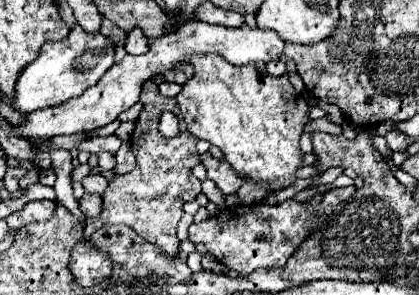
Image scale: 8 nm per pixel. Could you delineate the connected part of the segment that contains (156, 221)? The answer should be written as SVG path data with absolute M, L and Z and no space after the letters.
M154 79L144 83L140 93L140 103L144 105L140 117L136 119L134 133L130 137L130 147L136 157L136 167L130 173L124 173L110 181L108 193L104 193L104 211L98 219L90 219L92 225L114 225L122 223L132 227L140 237L154 243L162 253L178 257L180 239L176 237L176 225L182 217L182 205L192 201L200 193L200 181L192 175L192 169L200 163L196 151L198 139L192 137L184 123L180 123L180 135L166 139L158 131L158 121L162 111L172 111L180 119L180 109L176 99L168 99L158 93Z

